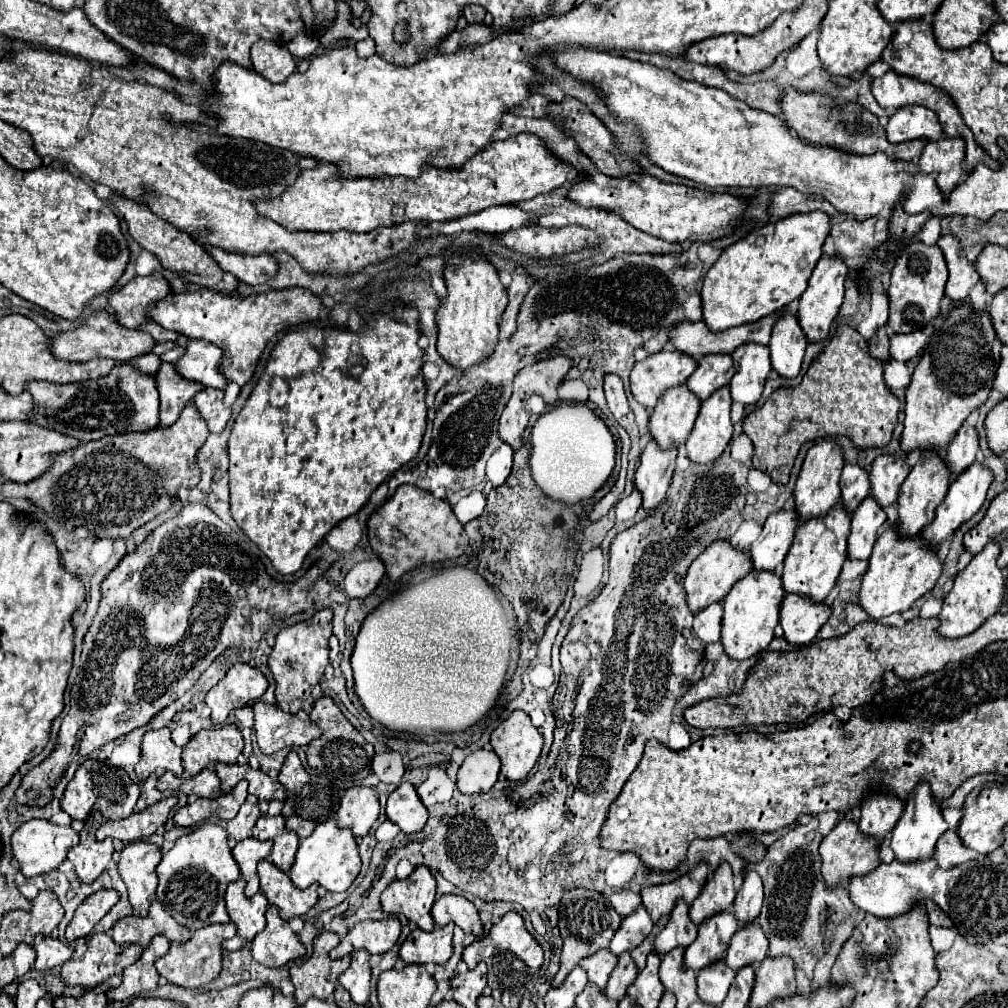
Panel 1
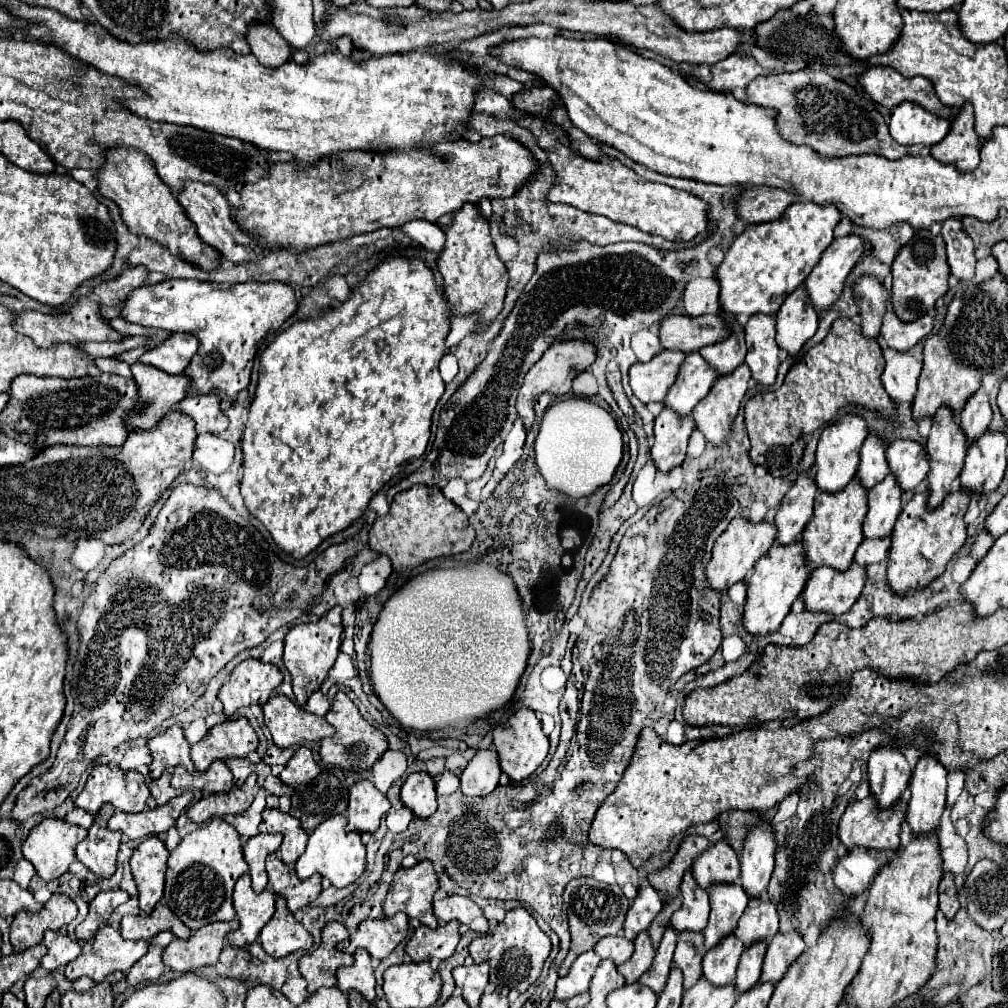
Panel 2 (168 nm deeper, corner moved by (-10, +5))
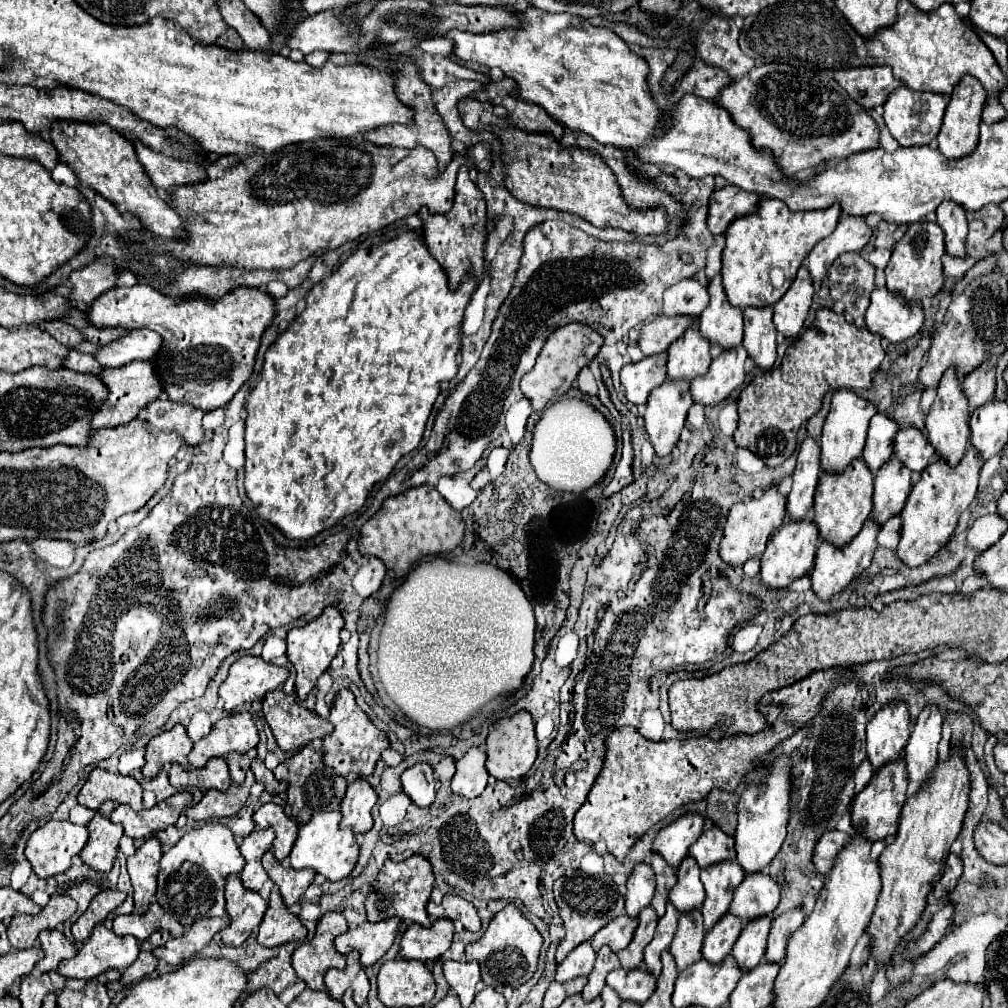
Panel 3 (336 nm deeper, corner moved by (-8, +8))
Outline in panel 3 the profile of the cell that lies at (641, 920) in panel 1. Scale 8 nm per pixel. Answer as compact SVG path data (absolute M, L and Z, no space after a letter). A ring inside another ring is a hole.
M642 863L634 867L632 875L626 883L626 915L638 917L642 909L646 909L654 897L654 871L650 865Z

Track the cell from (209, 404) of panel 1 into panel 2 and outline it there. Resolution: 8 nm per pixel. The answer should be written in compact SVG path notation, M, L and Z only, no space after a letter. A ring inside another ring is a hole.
M216 394L186 396L174 408L194 420L196 434L220 434L228 428L228 418L222 414L220 398L216 398Z

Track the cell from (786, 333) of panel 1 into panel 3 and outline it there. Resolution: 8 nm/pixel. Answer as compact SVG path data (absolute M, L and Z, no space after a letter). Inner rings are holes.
M802 265L798 269L798 275L796 275L792 287L772 307L774 325L776 325L778 333L782 333L784 337L796 337L802 331L804 321L808 317L808 309L812 305L812 293L814 293L812 277L810 277L806 265Z

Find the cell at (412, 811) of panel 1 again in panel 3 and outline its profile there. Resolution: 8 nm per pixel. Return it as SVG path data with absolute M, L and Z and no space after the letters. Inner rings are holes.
M418 763L402 773L402 789L418 807L430 807L436 795L434 771L428 763Z

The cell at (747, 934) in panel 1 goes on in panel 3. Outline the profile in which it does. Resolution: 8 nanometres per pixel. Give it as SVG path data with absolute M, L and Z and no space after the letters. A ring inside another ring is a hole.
M768 873L746 875L740 887L734 891L730 913L742 921L770 915L780 903L780 887L770 879Z

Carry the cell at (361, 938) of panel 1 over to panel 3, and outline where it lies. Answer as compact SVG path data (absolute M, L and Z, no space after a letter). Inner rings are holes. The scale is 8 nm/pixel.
M388 917L378 923L362 923L356 929L346 931L344 935L338 935L334 939L334 947L338 953L348 955L350 951L360 951L360 963L362 967L374 965L394 943L398 929L400 929L398 917Z

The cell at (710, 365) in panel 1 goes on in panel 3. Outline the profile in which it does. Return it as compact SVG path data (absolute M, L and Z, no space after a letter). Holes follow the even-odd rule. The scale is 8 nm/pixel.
M716 275L710 285L710 305L700 313L700 333L710 345L734 349L742 345L742 309L732 307L722 289L722 279Z

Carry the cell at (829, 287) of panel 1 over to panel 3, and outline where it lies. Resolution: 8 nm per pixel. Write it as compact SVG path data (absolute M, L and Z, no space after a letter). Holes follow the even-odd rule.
M846 217L838 223L832 235L822 239L808 255L808 271L816 283L826 279L828 269L834 259L846 251L862 251L870 241L872 229L866 225L864 217Z

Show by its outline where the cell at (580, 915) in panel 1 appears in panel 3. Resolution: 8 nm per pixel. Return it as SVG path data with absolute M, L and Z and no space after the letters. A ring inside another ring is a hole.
M576 871L572 877L560 877L554 881L554 897L566 927L566 937L556 949L556 963L562 963L562 959L566 959L570 951L574 951L574 947L584 941L590 941L598 929L610 923L610 919L616 919L624 913L624 897L620 895L618 885L608 875L590 877L582 871Z

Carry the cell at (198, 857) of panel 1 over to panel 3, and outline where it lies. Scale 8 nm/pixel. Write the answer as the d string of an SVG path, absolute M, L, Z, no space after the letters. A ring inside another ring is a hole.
M208 821L204 827L188 831L170 851L162 855L156 899L166 913L170 913L178 923L182 923L184 929L190 929L192 923L196 923L198 919L226 915L226 877L230 873L240 873L242 867L244 859L240 855L232 831L224 823Z

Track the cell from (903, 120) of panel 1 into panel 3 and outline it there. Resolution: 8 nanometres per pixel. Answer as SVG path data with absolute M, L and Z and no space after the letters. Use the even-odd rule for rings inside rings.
M900 87L884 103L884 123L890 129L892 137L902 145L902 147L912 147L912 145L928 145L940 131L942 119L946 111L946 97L938 93L918 93L910 91L908 87Z

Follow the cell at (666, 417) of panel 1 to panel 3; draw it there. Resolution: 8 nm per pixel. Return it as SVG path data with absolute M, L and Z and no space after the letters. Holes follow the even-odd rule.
M690 327L680 339L668 347L668 377L692 381L710 369L710 345L698 327Z

